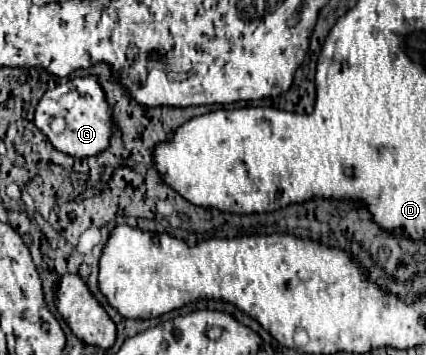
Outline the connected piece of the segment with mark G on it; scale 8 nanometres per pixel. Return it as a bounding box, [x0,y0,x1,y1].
[35,75,115,157]

